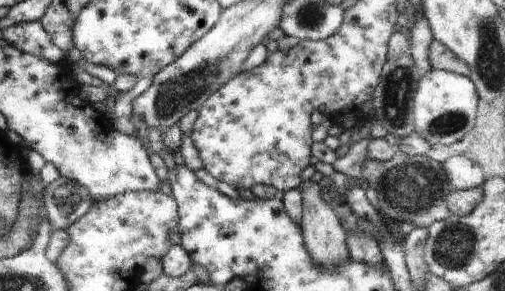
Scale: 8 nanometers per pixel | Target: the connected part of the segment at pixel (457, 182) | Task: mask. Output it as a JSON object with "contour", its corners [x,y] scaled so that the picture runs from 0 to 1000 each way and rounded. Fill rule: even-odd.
{"contour":[[[899,533],[875,560],[887,629],[903,653],[950,643],[960,625],[960,601],[945,553],[921,533]]]}

